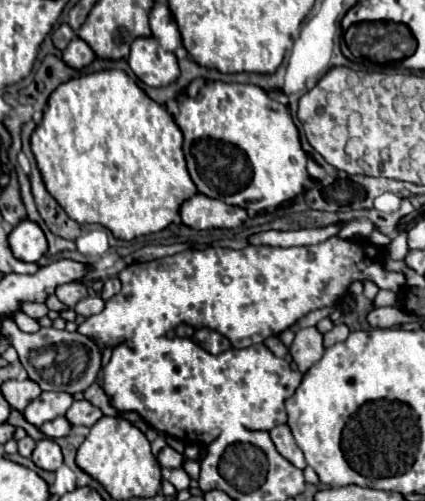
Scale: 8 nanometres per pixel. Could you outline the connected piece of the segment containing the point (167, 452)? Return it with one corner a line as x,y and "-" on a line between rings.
167,445
159,453
159,463
161,467
167,467
167,469
179,469
183,465
183,455

